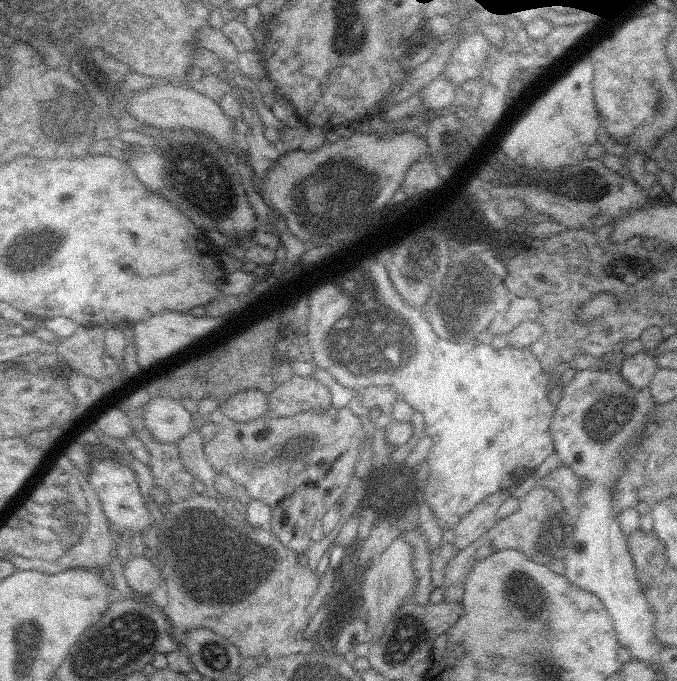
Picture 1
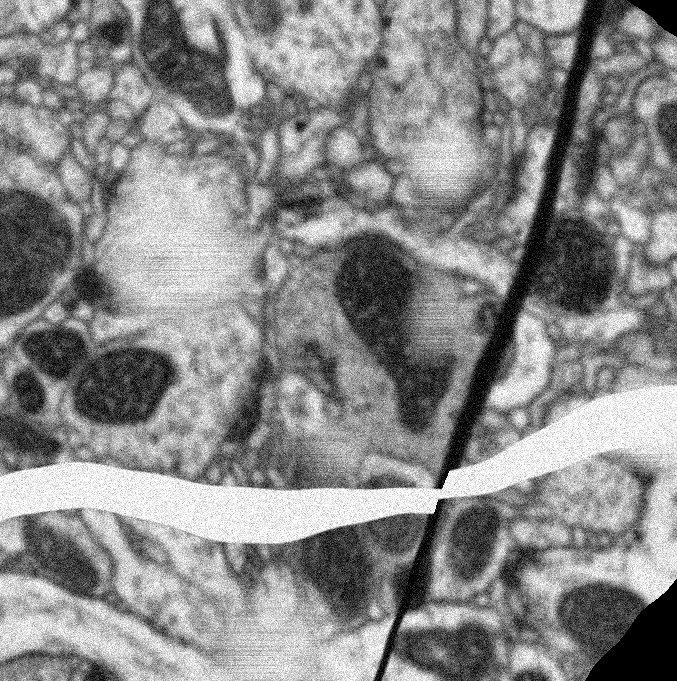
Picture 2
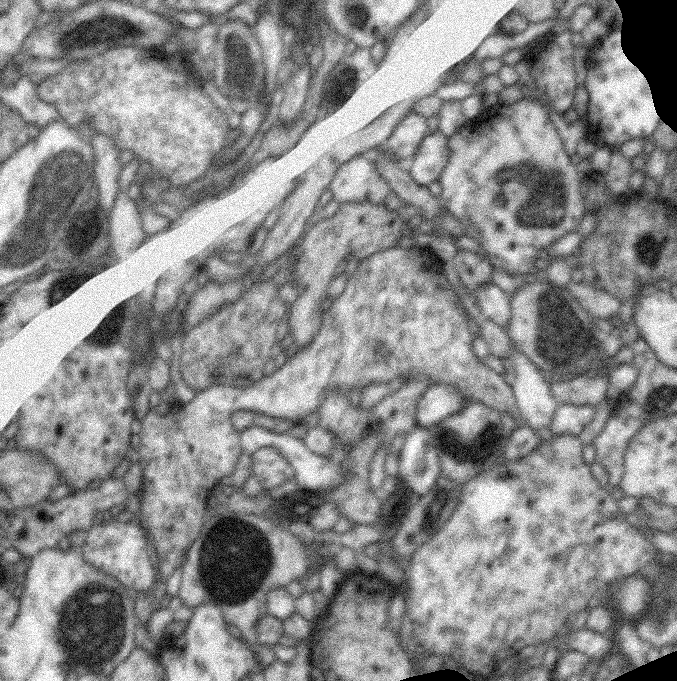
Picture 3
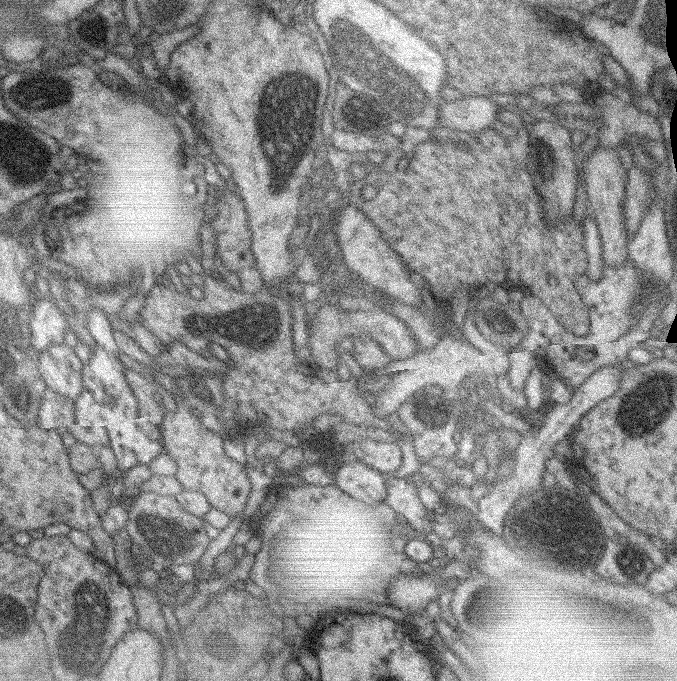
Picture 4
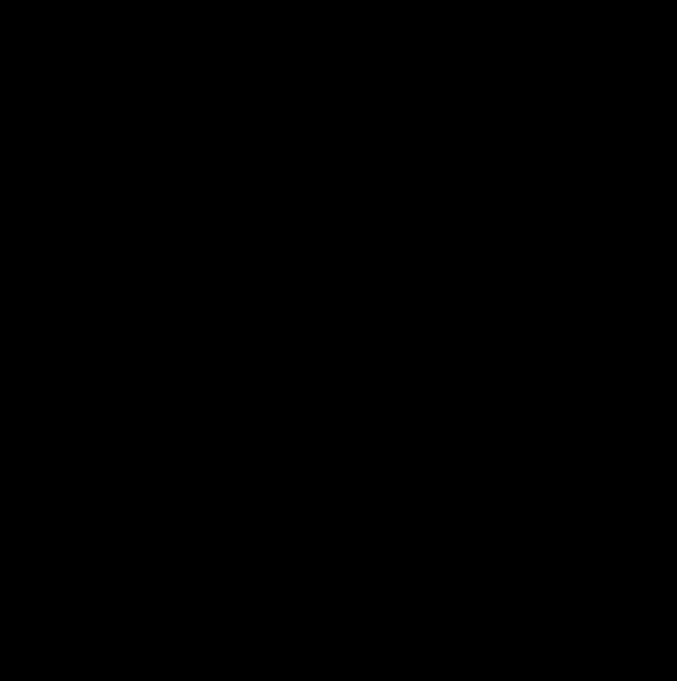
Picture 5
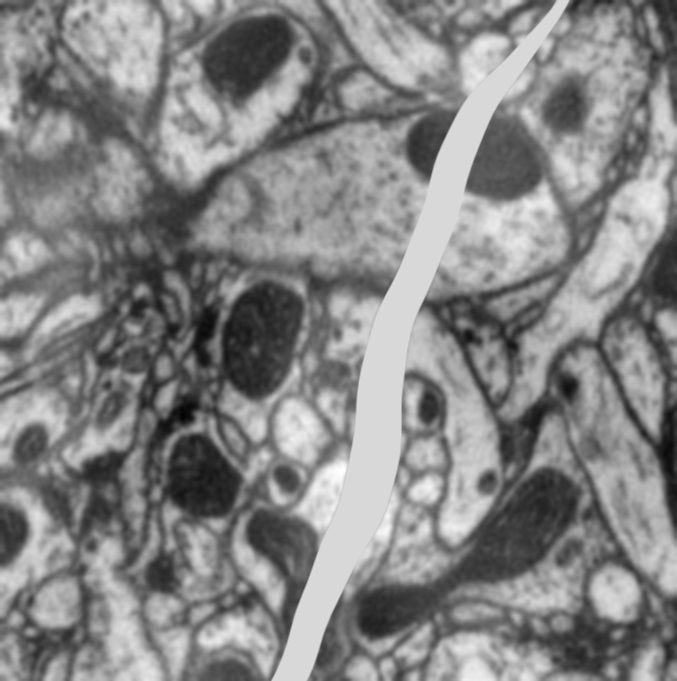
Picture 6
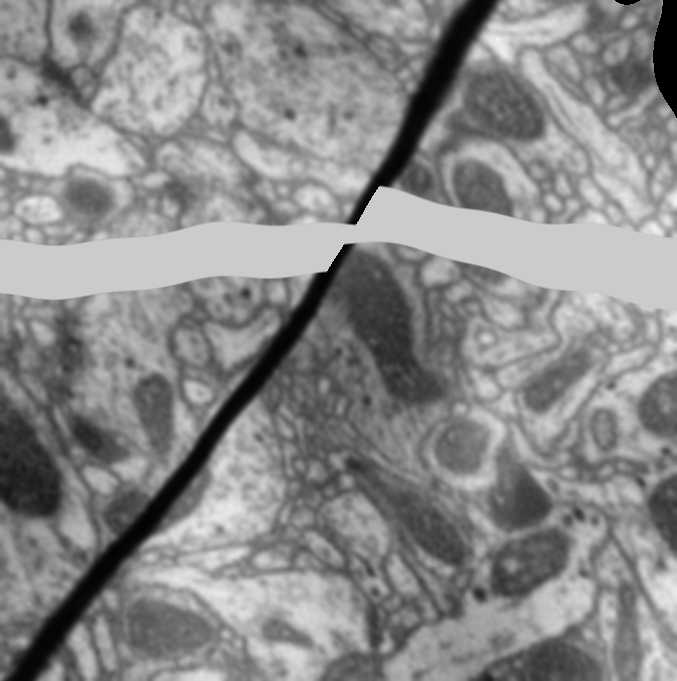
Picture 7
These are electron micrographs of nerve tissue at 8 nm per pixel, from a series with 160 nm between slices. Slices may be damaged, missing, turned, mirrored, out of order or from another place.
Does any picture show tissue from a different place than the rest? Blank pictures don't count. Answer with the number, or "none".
6

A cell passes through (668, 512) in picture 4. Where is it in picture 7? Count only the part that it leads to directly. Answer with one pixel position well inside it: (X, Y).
(673, 526)

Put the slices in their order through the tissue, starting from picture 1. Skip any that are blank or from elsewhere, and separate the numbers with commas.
1, 2, 7, 3, 4

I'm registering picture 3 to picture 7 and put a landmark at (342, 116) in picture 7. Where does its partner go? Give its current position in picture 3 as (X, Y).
(81, 388)

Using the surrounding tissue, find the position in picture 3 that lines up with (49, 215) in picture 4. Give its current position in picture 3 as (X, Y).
(276, 511)

